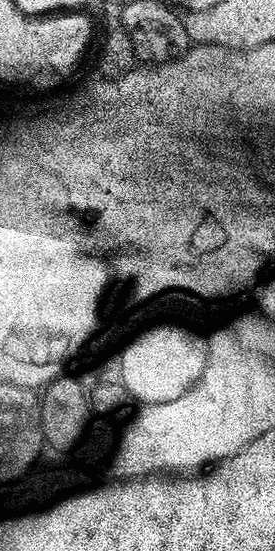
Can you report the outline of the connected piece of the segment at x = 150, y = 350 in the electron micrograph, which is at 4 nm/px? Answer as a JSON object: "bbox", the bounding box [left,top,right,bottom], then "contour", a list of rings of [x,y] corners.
{"bbox":[118,326,208,406],"contour":[[[152,326],[132,338],[118,354],[122,364],[122,380],[129,399],[140,401],[144,406],[166,404],[170,400],[178,400],[202,376],[202,368],[206,368],[208,348],[203,337],[199,338],[192,330],[183,330],[180,326]]]}

